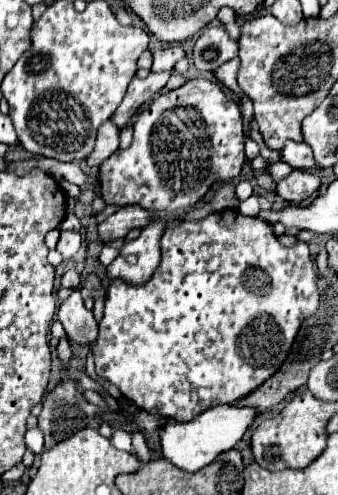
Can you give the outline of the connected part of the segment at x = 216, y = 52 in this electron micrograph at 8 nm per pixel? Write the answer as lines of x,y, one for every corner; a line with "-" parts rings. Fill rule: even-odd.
206,27
194,45
194,65
200,71
216,71
234,57
238,57
238,41
232,41
224,27

